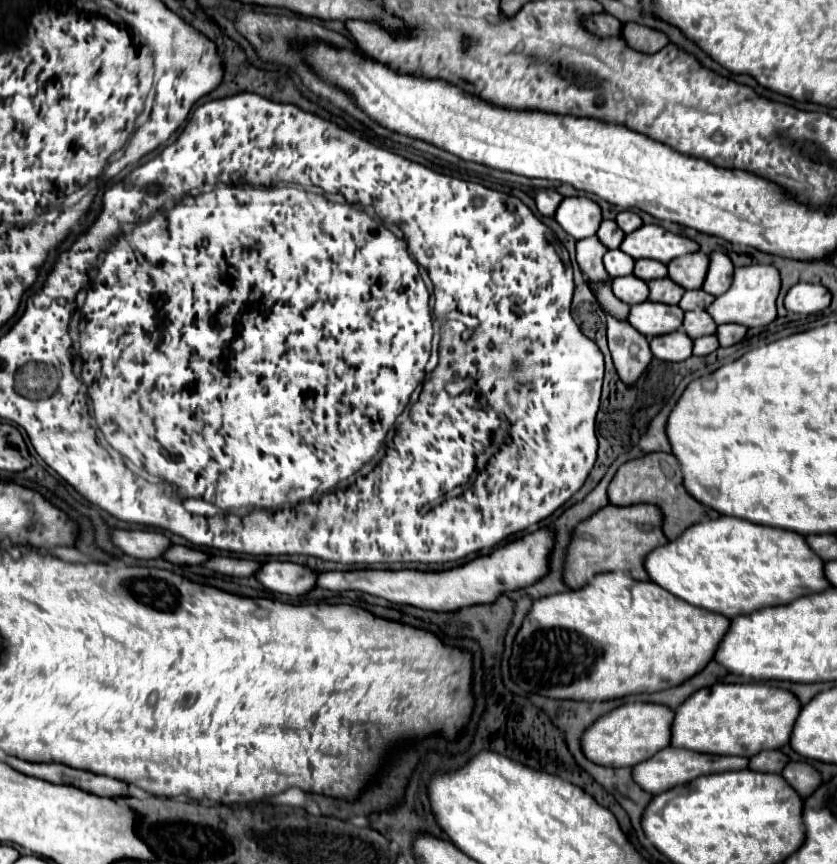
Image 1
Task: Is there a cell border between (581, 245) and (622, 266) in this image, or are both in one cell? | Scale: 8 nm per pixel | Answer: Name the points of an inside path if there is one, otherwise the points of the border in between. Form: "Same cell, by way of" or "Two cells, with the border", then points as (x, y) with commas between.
Two cells, with the border (609, 249), (608, 252), (606, 252), (606, 255), (603, 257), (603, 263), (604, 268), (608, 271), (608, 274), (611, 276), (611, 279)

